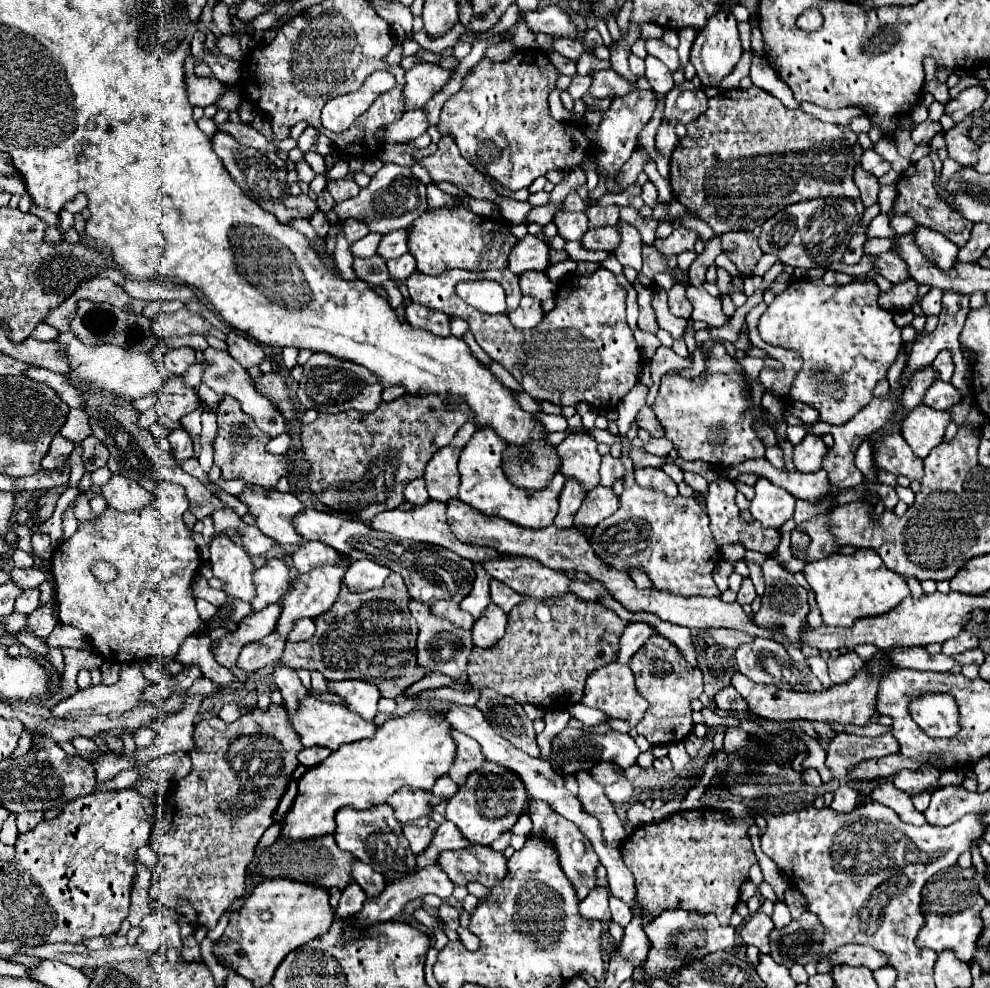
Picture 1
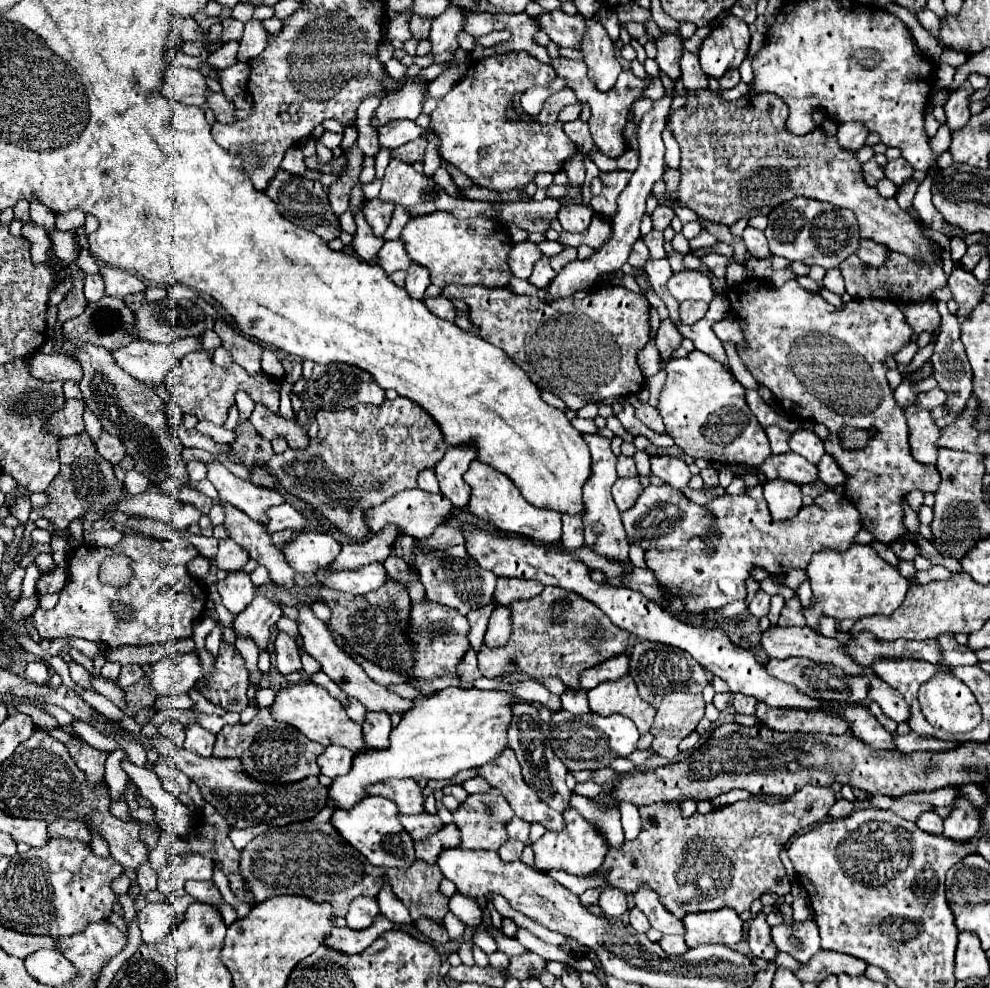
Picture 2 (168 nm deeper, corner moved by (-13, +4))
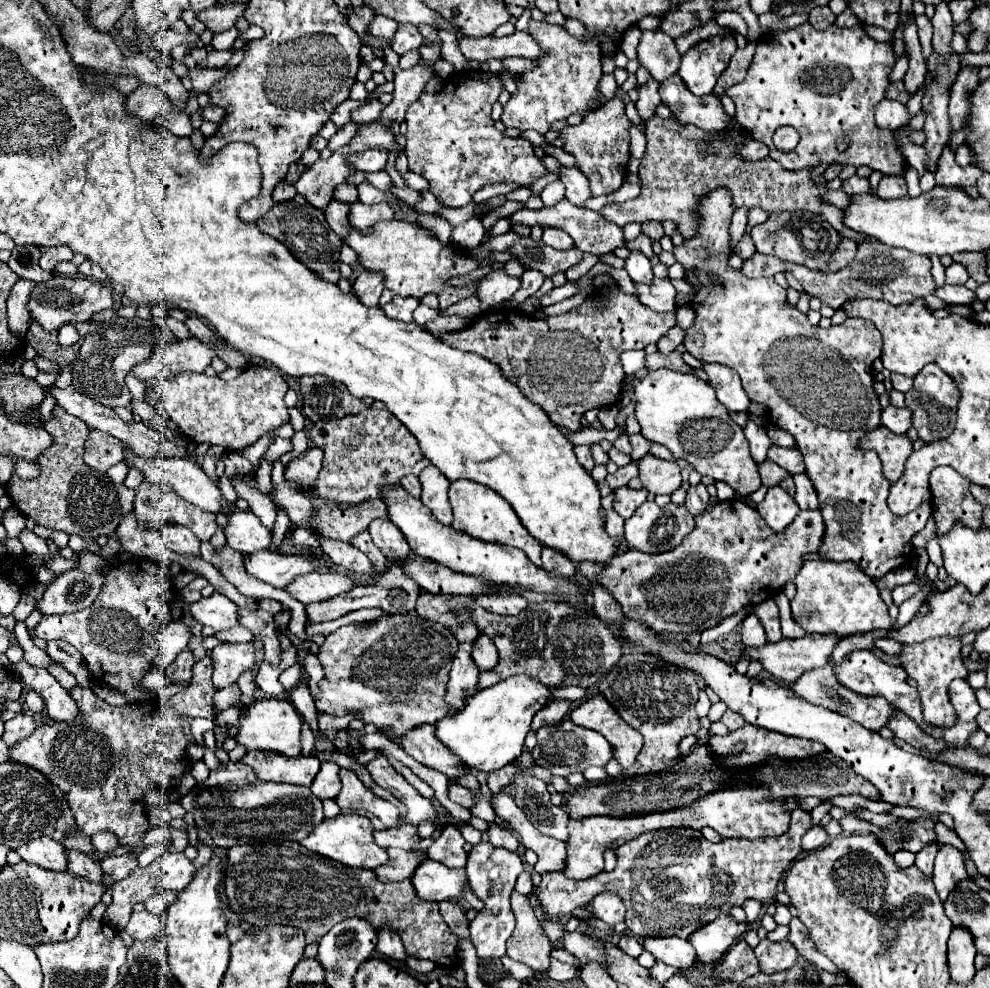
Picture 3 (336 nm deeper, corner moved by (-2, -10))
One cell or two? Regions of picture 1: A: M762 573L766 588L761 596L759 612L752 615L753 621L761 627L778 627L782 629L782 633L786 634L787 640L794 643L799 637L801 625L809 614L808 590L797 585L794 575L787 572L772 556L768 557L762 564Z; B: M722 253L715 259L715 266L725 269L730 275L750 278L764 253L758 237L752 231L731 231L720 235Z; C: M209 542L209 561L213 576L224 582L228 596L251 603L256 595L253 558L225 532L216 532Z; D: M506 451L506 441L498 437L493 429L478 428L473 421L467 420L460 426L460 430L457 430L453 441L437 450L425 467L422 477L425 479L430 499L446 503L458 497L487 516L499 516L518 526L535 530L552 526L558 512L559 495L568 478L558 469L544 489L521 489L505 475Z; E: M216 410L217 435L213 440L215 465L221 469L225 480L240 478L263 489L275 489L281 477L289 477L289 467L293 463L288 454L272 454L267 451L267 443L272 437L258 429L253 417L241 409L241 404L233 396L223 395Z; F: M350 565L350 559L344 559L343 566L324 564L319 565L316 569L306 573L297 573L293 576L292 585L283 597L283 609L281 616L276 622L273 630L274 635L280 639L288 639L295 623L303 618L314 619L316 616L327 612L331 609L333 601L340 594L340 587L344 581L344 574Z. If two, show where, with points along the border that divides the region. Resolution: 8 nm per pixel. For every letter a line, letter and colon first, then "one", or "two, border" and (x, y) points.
A: one
B: two, border (722, 252), (736, 267), (741, 276)
C: one
D: two, border (478, 428), (470, 436), (458, 457), (458, 496)
E: one
F: one

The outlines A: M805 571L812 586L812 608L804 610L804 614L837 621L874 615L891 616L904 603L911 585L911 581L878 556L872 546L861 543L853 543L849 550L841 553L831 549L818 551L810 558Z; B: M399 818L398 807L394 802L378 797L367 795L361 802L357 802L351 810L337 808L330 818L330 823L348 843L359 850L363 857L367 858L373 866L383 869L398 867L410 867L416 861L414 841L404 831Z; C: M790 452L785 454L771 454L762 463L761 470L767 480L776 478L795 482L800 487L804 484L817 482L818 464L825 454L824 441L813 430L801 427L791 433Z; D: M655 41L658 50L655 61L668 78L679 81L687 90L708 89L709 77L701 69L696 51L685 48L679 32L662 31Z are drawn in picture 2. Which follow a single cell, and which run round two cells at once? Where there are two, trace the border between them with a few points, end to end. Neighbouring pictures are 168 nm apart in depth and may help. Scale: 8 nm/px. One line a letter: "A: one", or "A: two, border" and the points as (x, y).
A: one
B: one
C: two, border (790, 451), (799, 453), (814, 465)
D: two, border (686, 48), (679, 61), (679, 80)

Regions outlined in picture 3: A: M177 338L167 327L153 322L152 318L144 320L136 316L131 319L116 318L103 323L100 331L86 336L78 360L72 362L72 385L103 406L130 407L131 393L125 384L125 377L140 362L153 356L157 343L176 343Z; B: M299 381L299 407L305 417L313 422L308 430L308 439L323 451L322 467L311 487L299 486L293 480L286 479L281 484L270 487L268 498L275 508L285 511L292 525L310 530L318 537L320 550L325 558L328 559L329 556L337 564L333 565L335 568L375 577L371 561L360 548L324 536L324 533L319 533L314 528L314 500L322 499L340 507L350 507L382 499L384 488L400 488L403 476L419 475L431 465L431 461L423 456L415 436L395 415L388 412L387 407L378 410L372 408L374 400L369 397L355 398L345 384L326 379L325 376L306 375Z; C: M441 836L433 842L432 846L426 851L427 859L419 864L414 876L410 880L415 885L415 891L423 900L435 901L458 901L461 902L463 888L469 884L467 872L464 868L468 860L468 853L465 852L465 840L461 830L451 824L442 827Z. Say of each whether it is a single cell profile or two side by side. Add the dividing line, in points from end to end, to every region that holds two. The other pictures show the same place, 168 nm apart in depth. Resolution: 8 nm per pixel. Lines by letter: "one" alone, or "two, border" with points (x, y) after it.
A: one
B: two, border (370, 407), (341, 418), (313, 423)
C: two, border (427, 857), (440, 861), (449, 867), (463, 868)

